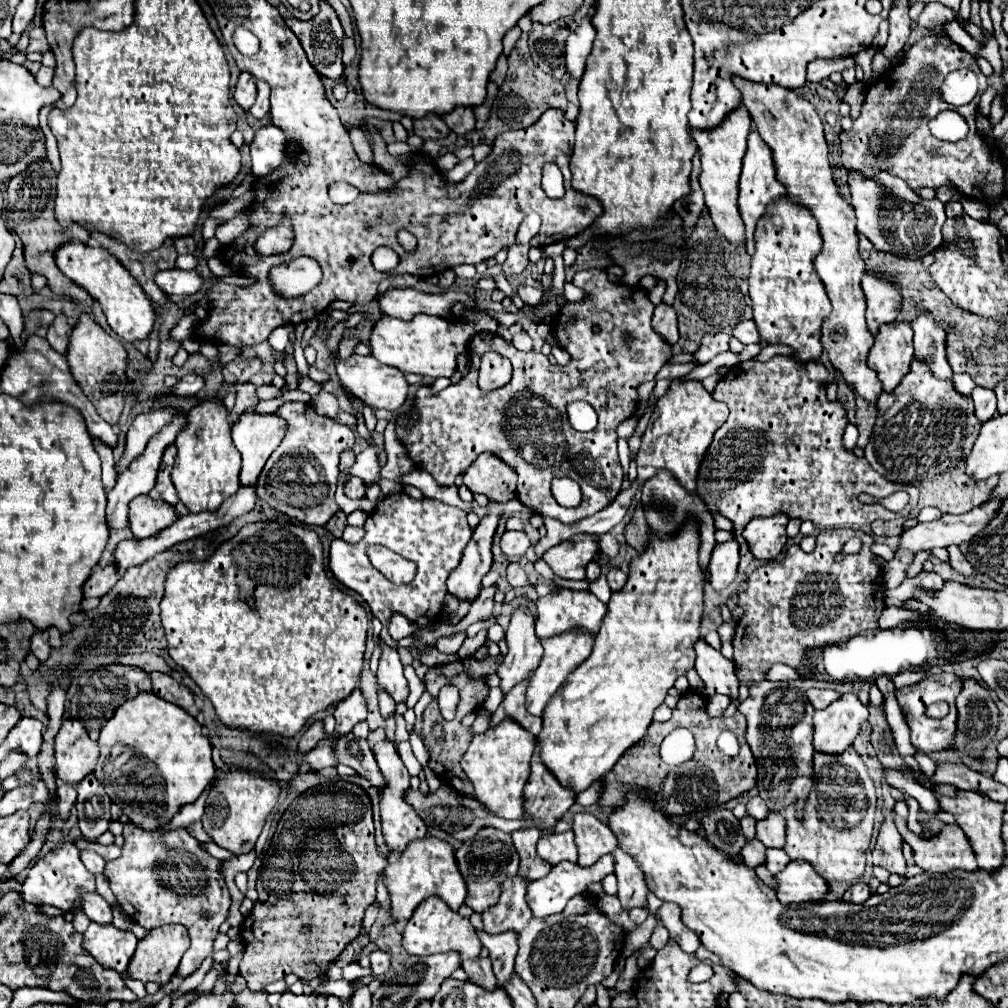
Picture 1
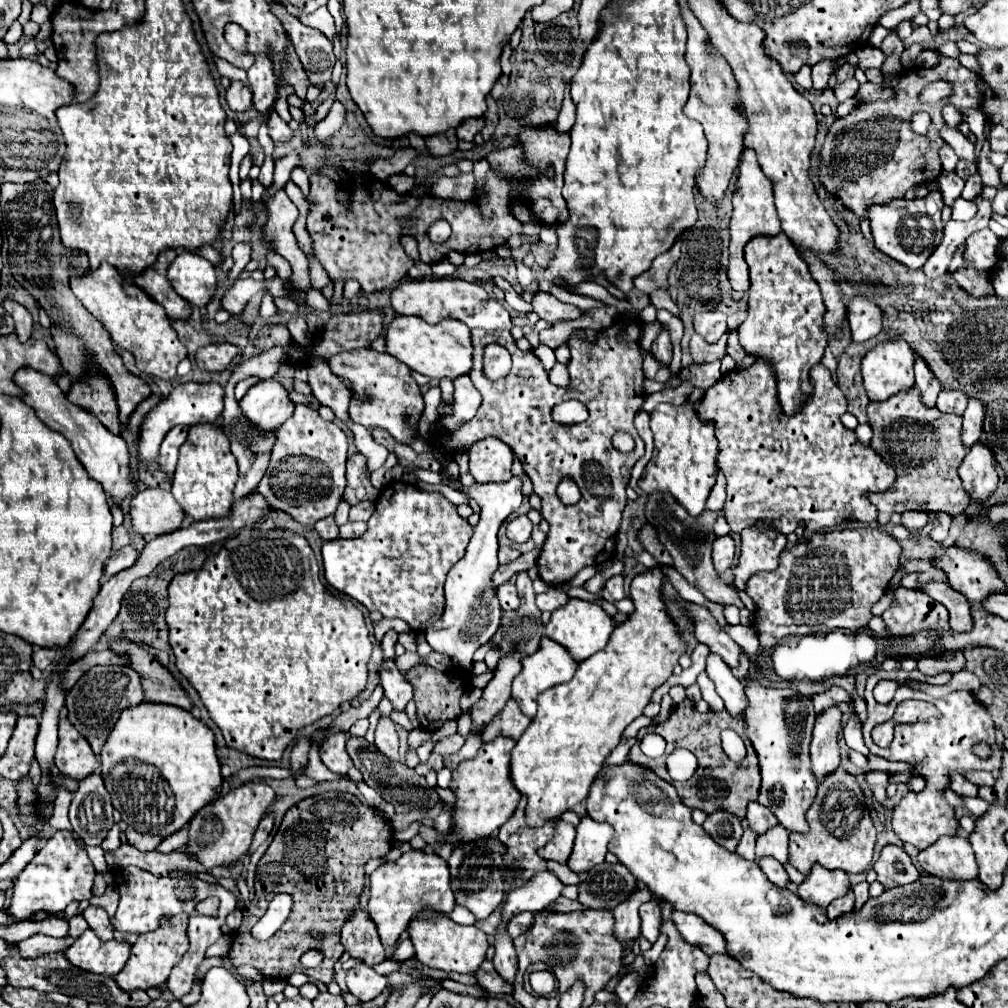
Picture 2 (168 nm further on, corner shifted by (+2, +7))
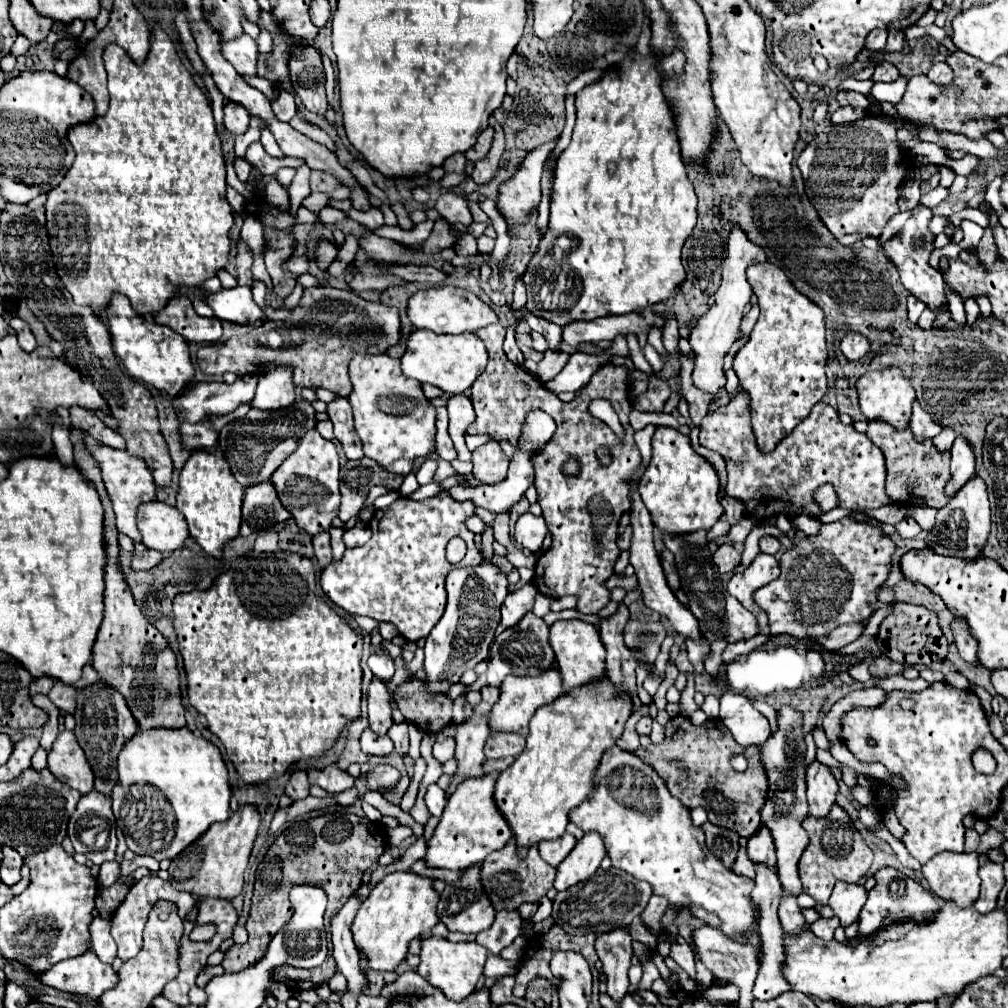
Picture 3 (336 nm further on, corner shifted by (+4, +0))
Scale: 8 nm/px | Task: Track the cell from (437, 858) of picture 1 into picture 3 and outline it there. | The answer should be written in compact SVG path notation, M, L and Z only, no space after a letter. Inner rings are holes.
M392 872L374 886L366 902L360 906L352 934L360 950L360 968L394 970L408 954L408 942L418 936L428 936L440 922L438 918L440 894L434 890L434 878L414 872Z

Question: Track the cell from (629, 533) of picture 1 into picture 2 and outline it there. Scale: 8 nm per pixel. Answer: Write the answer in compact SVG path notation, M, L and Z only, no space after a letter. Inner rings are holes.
M646 525L642 531L640 531L640 541L644 545L644 549L648 553L652 553L658 561L662 561L664 565L672 565L672 557L670 553L664 549L664 545L660 545L658 537L656 537L656 529L652 529L652 525Z

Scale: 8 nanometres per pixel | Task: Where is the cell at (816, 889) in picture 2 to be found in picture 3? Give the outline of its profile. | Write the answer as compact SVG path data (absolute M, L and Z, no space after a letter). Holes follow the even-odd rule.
M838 882L830 896L830 904L816 904L814 910L826 918L838 916L844 926L850 926L858 918L864 902L866 902L866 890L862 886Z

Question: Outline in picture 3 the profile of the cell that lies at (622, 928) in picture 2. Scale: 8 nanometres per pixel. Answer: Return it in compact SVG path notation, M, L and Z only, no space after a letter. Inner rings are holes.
M616 928L596 938L596 952L602 960L602 970L608 976L608 994L620 1002L628 992L628 968L632 960L632 936L630 928Z

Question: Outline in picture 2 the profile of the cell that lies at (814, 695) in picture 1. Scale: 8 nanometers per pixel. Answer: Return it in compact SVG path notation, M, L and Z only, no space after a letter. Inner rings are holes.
M830 687L828 691L812 697L816 715L820 715L824 709L828 709L828 707L832 707L832 705L836 705L836 703L850 703L850 699L852 699L850 693L846 693L844 689L838 689L838 687Z

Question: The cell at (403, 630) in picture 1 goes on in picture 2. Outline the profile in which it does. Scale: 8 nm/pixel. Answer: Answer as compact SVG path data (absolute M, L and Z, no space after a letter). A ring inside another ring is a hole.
M388 631L388 633L382 637L380 647L382 647L382 657L384 657L384 659L394 659L394 657L396 657L396 653L394 653L396 641L398 641L398 633L396 633L396 631Z

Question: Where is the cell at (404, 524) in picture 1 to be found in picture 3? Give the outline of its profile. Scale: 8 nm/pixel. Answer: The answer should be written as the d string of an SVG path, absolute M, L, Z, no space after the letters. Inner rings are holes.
M448 494L420 502L406 496L396 498L382 512L376 510L368 522L372 538L364 546L346 550L340 562L330 562L322 570L322 590L336 606L350 614L392 622L406 640L418 642L426 638L444 614L444 580L448 572L482 562L474 534L464 526L464 520L472 514L474 504L454 502ZM452 536L460 536L468 544L466 556L457 564L451 564L446 558L446 544Z

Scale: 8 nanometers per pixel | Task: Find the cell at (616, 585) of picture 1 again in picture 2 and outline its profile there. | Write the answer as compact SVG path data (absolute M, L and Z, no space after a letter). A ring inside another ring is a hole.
M614 575L606 581L606 587L604 587L604 599L608 603L616 603L620 599L626 599L626 591L624 591L624 577L622 575Z

